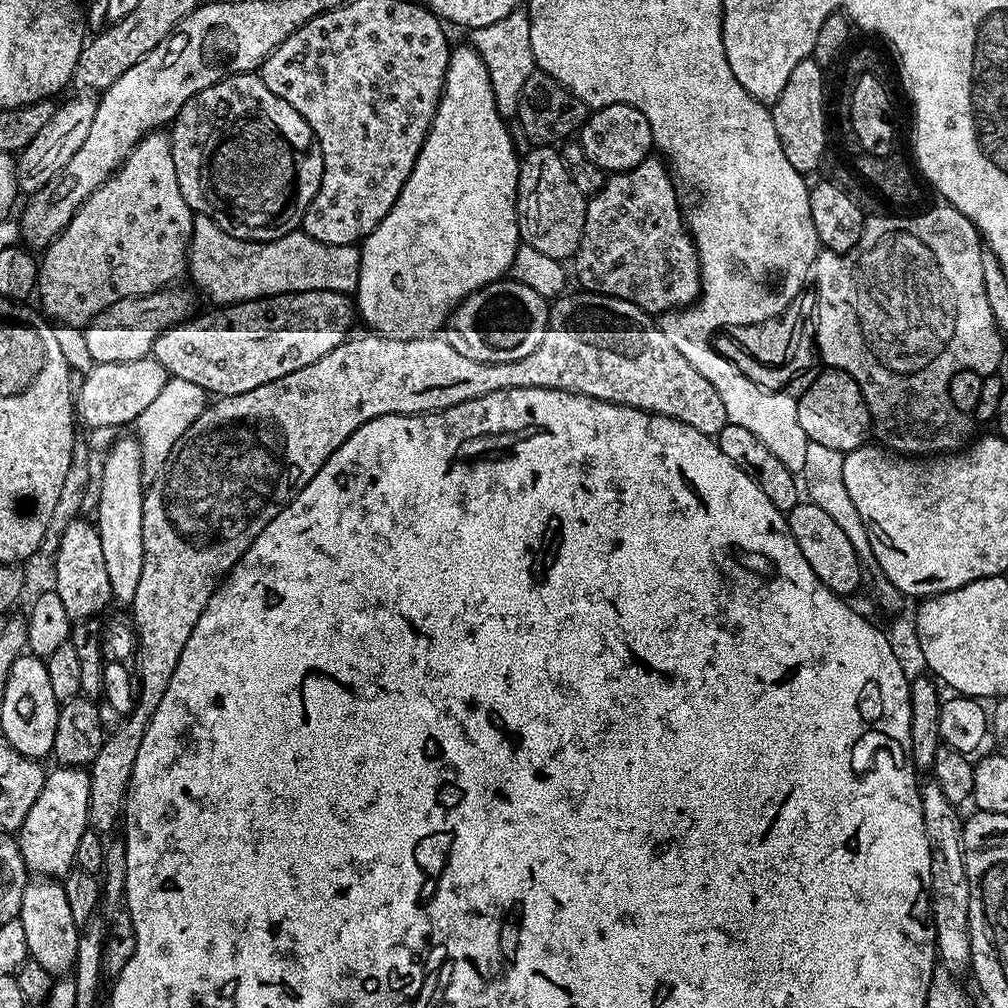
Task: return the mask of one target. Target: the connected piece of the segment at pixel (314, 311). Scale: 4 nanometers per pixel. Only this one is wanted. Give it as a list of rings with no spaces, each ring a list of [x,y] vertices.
[[[329,289],[286,292],[211,310],[158,334],[150,356],[168,371],[169,377],[186,378],[186,382],[202,386],[216,398],[246,394],[246,390],[266,386],[274,378],[294,374],[294,370],[330,354],[353,331],[353,301]]]

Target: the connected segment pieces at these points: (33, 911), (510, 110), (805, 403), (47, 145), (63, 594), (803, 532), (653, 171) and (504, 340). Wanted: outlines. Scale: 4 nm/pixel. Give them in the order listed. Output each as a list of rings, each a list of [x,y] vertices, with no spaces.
[[[32,878],[22,890],[22,906],[19,917],[26,929],[26,946],[31,959],[42,966],[42,970],[53,974],[68,974],[73,971],[78,954],[78,938],[81,929],[70,914],[69,900],[63,883],[56,878]]]
[[[519,8],[502,18],[499,22],[478,27],[471,31],[471,47],[479,53],[483,64],[490,74],[490,82],[495,94],[495,102],[501,116],[515,117],[518,98],[530,74],[536,71],[536,59],[533,56],[530,43],[530,26],[527,11]]]
[[[824,370],[801,394],[798,400],[798,423],[802,425],[802,430],[806,430],[808,441],[828,446],[843,454],[858,450],[863,444],[869,443],[872,431],[870,410],[858,382],[854,382],[850,374],[835,370]]]
[[[76,94],[73,100],[66,101],[64,105],[61,103],[50,122],[46,122],[46,126],[42,126],[38,134],[34,134],[24,151],[19,153],[16,162],[16,187],[21,193],[31,194],[46,186],[46,182],[50,182],[50,178],[54,178],[54,174],[58,174],[58,170],[62,170],[62,166],[66,166],[66,162],[70,162],[70,158],[78,154],[78,146],[86,142],[86,133],[94,123],[97,103],[95,95]]]
[[[77,518],[66,526],[62,533],[61,545],[56,556],[58,598],[66,606],[66,614],[72,621],[90,620],[99,617],[107,604],[113,603],[110,578],[106,571],[106,561],[102,555],[102,538],[91,519]]]
[[[801,502],[787,514],[788,525],[792,537],[798,542],[798,550],[802,550],[802,558],[810,562],[810,570],[818,574],[818,578],[834,594],[848,598],[851,592],[860,584],[860,569],[862,563],[845,531],[830,518],[822,508],[811,502]]]
[[[650,155],[630,170],[609,175],[602,190],[587,197],[584,233],[574,257],[577,285],[583,291],[637,304],[649,314],[696,303],[700,259],[685,217],[680,217],[675,187],[667,163]]]
[[[501,278],[461,300],[448,317],[442,335],[458,354],[474,358],[474,362],[514,362],[526,358],[526,354],[542,342],[549,307],[546,297],[530,290],[530,286],[522,286],[522,282],[511,278]]]

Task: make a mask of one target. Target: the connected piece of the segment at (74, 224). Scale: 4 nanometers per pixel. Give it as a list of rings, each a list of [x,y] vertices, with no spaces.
[[[164,130],[149,132],[133,146],[128,157],[108,180],[102,182],[102,186],[98,186],[86,202],[82,202],[59,236],[43,249],[38,277],[39,307],[43,315],[56,324],[83,329],[102,310],[122,298],[145,296],[169,287],[175,281],[172,279],[180,271],[185,271],[193,217],[192,207],[186,198],[182,198],[182,190],[178,190],[178,170],[174,170],[171,135]]]

